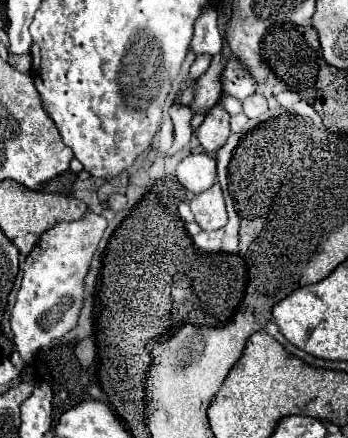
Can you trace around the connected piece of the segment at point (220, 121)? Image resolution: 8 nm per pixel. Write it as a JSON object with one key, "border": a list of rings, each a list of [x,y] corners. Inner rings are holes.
{"border":[[[219,102],[205,114],[205,120],[195,130],[195,134],[207,152],[215,152],[225,144],[229,136],[229,114]]]}

